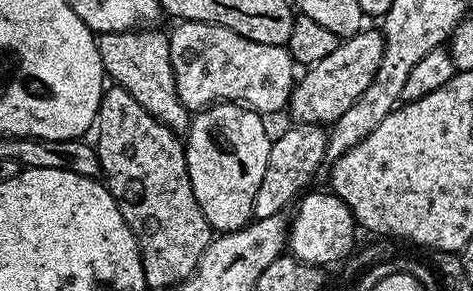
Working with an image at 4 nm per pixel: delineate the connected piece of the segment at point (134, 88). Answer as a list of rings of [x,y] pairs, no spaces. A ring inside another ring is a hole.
[[[147,27],[101,34],[96,40],[98,53],[102,57],[105,76],[115,86],[126,89],[147,112],[176,134],[182,135],[187,132],[192,115],[177,97],[177,83],[174,81],[173,66],[170,65],[168,35],[156,30],[160,29]]]

